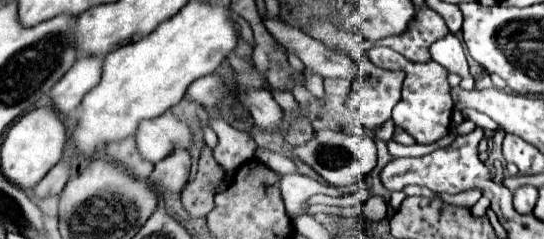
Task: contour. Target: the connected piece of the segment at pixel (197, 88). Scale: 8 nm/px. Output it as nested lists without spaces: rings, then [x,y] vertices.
[[[216,75],[200,77],[188,87],[188,95],[202,105],[214,105],[222,95],[222,81]]]

